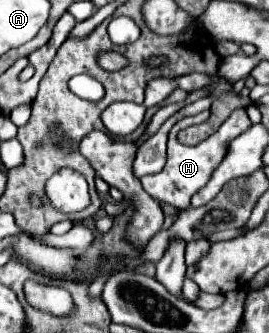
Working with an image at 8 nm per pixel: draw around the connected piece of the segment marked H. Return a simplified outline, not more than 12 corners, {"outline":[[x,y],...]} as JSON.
{"outline":[[236,111],[196,147],[168,135],[168,161],[140,179],[156,201],[180,211],[208,183],[230,141],[250,123]]}

